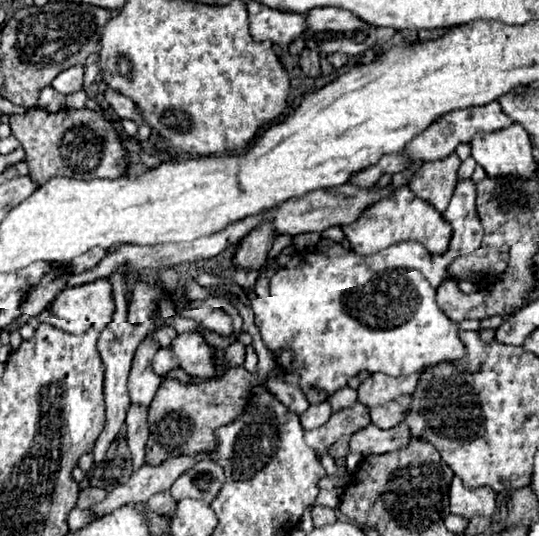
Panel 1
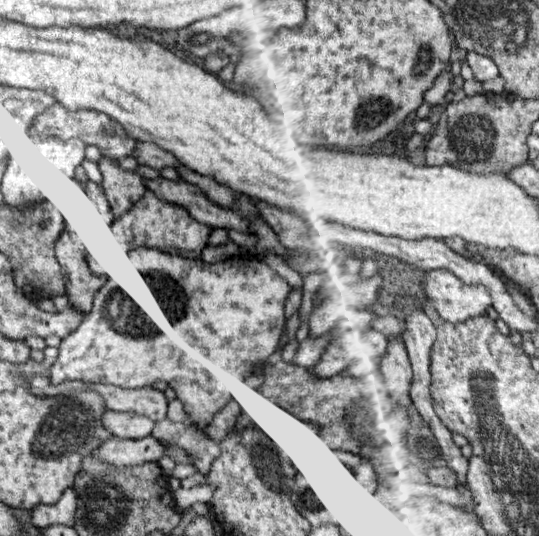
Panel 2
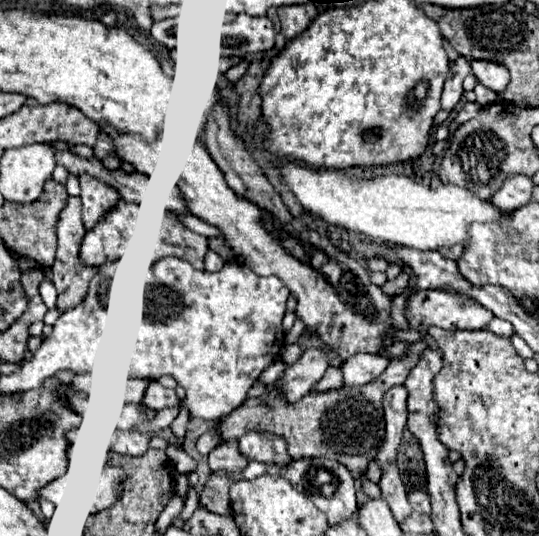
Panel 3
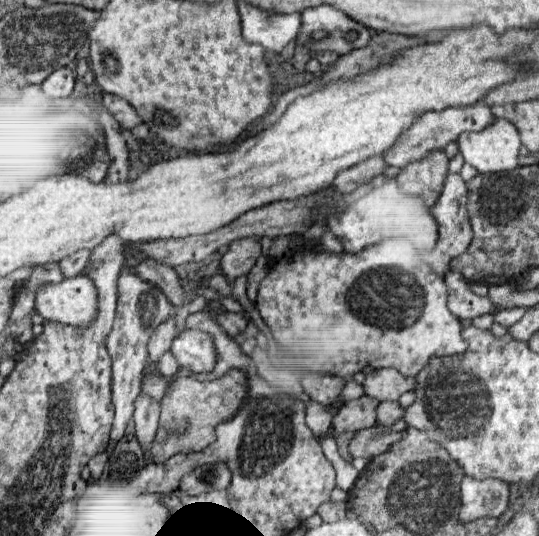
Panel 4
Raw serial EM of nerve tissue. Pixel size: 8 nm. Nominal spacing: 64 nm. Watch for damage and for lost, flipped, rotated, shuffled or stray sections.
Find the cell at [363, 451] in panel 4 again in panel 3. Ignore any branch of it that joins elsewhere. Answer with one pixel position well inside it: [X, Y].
[128, 443]

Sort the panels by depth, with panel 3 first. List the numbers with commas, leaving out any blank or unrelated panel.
3, 2, 1, 4

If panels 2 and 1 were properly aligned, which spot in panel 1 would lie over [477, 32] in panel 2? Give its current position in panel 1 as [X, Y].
[75, 43]

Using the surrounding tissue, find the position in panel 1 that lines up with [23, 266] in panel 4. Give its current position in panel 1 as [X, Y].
[33, 265]

